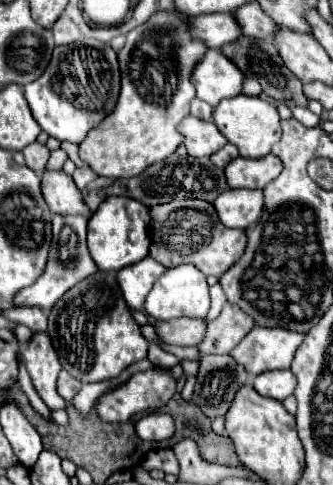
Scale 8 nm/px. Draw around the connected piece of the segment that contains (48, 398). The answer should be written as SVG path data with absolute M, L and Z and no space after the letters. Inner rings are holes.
M34 332L28 348L22 352L24 364L30 372L32 384L44 404L50 410L66 408L66 402L56 392L56 378L60 374L60 360L56 356L56 350L50 342L50 336L46 332Z

